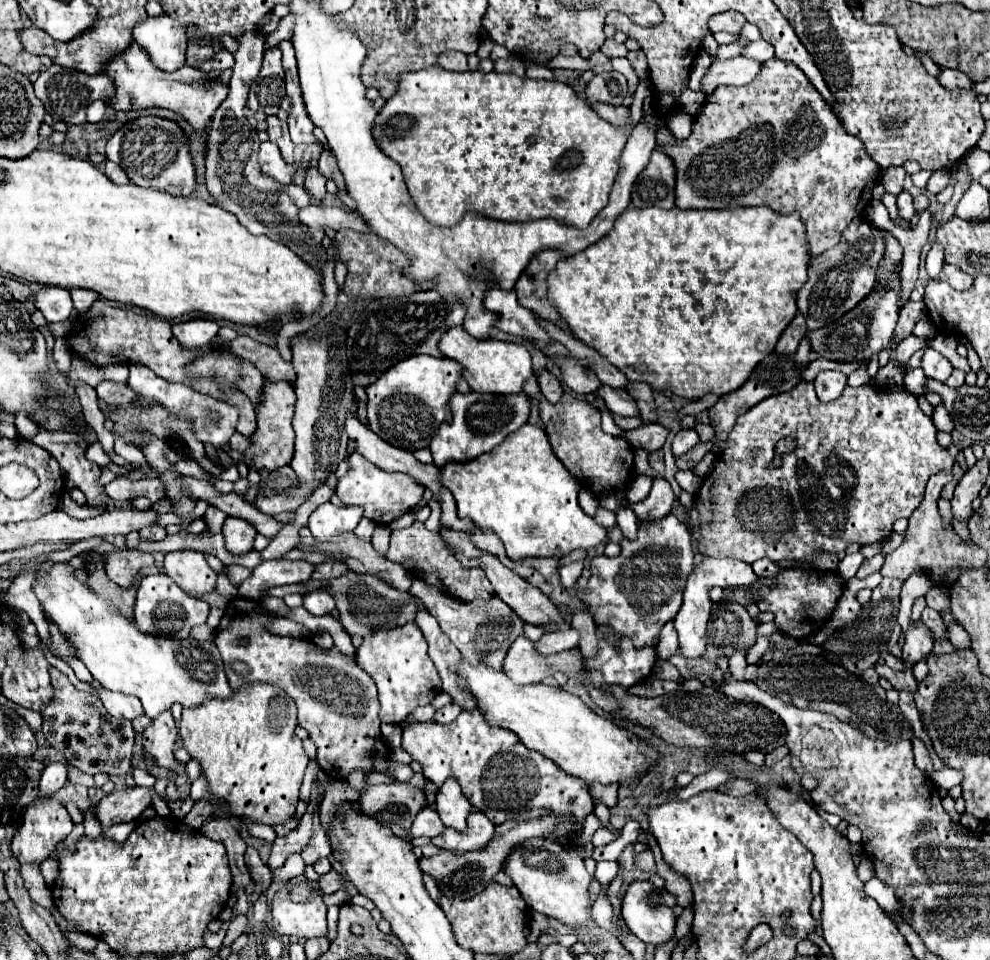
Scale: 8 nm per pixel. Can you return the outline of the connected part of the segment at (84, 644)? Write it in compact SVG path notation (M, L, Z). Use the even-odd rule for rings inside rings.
M64 563L54 565L54 569L48 575L38 573L36 583L34 583L34 593L36 593L44 613L50 615L50 619L54 623L58 623L58 627L68 635L70 643L78 649L78 657L84 661L84 665L88 667L92 677L104 689L138 697L142 701L146 715L152 719L158 717L162 711L168 711L174 703L180 703L182 707L198 707L214 697L228 699L232 695L232 689L224 675L224 665L222 665L222 659L220 659L220 653L218 653L214 641L200 643L200 641L194 641L192 637L162 639L162 637L142 635L134 623L130 623L122 615L114 613L110 609L110 603L106 603L106 599L102 599L94 591L86 589L86 585L82 581L78 581L72 573L74 573L74 569Z

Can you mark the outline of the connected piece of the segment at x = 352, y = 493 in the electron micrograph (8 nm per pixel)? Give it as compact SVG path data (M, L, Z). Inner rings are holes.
M352 453L350 455L350 469L344 477L338 479L338 489L336 495L340 497L342 503L346 505L358 505L364 509L364 517L372 519L376 525L388 525L390 521L398 519L400 515L412 511L416 503L422 499L424 487L418 487L414 479L408 475L398 475L398 473L386 473L368 459L362 459L362 455Z

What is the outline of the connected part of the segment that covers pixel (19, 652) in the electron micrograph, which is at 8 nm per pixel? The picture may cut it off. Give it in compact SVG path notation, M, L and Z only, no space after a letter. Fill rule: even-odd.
M18 645L8 655L8 667L6 667L4 677L2 677L2 695L6 699L10 699L12 703L16 703L16 705L40 711L40 707L46 705L52 699L52 693L54 693L54 689L50 687L48 667L50 665L48 665L48 661L46 661L46 657L44 657L40 647L30 649L30 647Z

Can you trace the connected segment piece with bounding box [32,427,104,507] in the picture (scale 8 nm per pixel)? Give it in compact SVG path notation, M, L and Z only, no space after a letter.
M38 427L32 443L46 449L60 463L66 477L74 481L74 485L86 495L88 505L100 507L104 503L104 487L96 485L100 467L84 457L88 443L80 441L72 431L48 431L42 427Z

